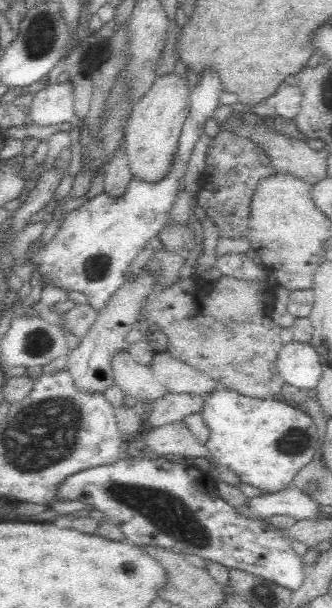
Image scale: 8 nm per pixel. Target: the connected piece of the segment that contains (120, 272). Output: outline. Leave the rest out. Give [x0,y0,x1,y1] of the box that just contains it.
[30,71,225,313]

